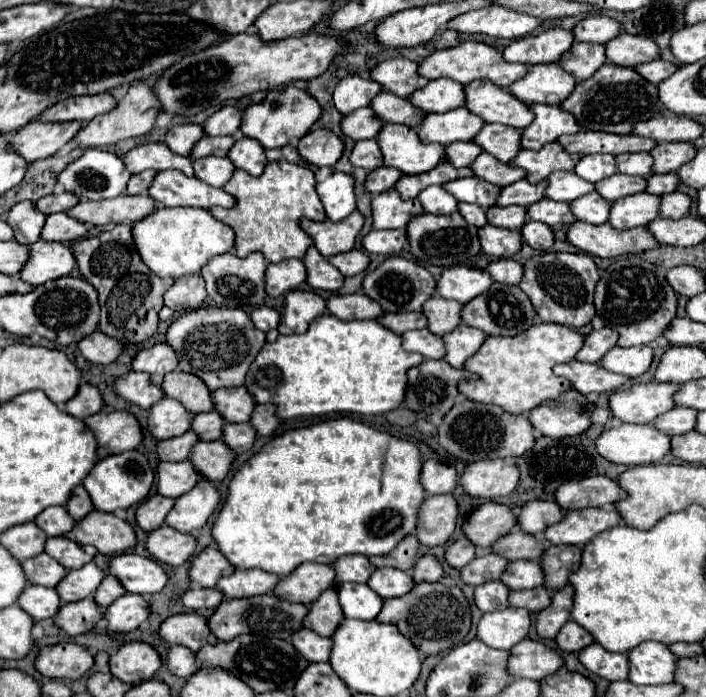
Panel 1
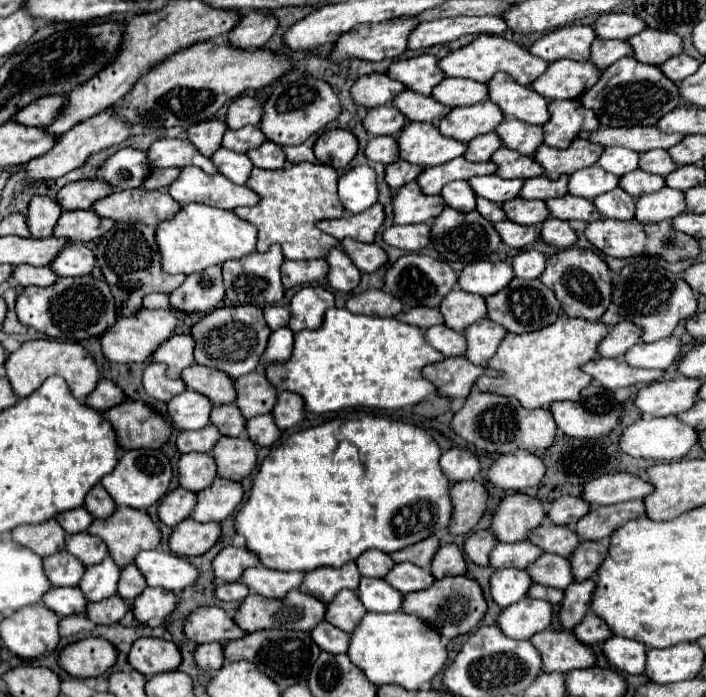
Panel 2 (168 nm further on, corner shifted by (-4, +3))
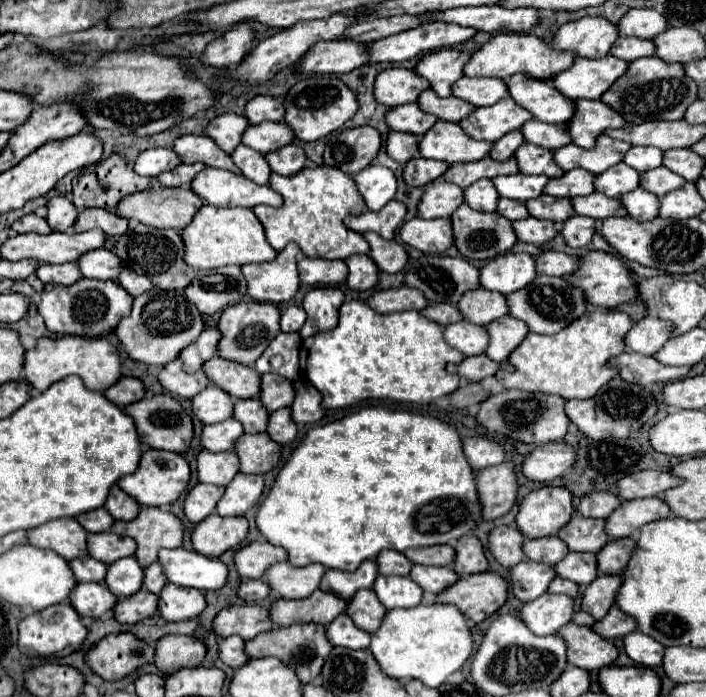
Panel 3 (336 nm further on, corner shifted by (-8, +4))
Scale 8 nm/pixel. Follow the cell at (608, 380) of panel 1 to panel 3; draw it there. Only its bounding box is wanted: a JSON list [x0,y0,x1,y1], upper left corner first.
[607,353,689,385]

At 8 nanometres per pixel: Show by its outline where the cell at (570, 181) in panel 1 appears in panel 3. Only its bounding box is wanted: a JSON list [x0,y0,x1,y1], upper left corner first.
[593,163,639,197]

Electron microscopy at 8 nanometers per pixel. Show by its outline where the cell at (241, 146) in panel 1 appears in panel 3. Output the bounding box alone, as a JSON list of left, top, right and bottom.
[265,145,305,175]

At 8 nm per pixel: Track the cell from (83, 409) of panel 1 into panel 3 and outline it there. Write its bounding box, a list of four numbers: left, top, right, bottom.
[103,377,145,407]

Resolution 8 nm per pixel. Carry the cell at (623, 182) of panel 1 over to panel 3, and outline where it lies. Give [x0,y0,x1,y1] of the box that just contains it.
[639,167,685,197]

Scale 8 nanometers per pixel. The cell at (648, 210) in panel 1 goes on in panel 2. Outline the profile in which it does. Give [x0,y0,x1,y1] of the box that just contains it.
[635,188,687,224]

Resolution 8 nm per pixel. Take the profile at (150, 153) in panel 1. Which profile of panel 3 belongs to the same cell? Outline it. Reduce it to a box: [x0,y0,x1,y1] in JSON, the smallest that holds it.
[173,135,239,173]

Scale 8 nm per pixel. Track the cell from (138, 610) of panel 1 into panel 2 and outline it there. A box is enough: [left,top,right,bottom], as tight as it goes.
[131,588,179,622]

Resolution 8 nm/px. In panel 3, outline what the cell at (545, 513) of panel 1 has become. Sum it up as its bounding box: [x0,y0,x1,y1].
[575,493,619,519]

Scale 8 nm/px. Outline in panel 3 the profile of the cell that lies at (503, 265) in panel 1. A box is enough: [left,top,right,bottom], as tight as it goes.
[535,251,577,277]

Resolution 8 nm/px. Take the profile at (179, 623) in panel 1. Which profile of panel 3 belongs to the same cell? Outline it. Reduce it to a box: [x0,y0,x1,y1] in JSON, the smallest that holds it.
[213,605,275,641]

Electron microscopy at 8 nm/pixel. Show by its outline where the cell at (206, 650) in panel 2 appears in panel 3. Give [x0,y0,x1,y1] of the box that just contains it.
[217,635,247,669]

